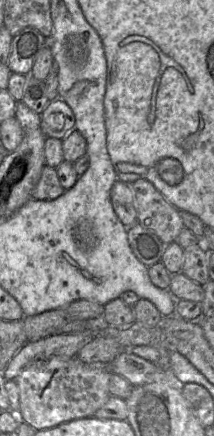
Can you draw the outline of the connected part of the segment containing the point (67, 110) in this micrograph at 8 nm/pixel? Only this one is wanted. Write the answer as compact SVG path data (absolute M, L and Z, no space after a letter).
M61 98L50 101L40 114L40 129L45 138L63 140L75 127L75 116L70 106Z

